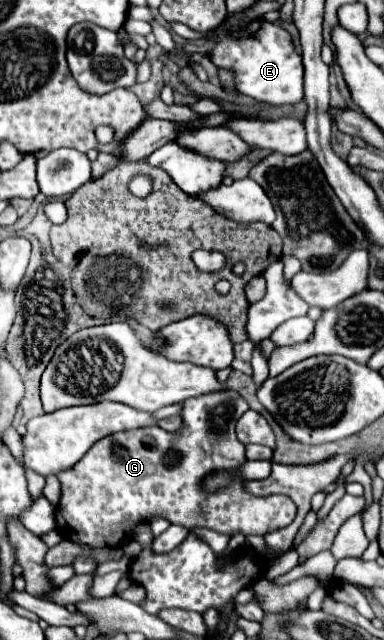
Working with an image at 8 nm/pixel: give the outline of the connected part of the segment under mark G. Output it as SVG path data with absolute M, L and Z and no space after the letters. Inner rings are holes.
M234 391L210 393L182 403L182 429L168 433L154 427L140 427L136 431L118 431L116 435L106 435L96 441L92 449L68 471L58 473L62 483L62 499L56 509L58 531L70 541L78 541L90 547L120 547L132 539L134 527L150 517L162 515L170 523L184 527L210 527L226 535L244 533L244 535L264 535L266 531L280 529L292 523L294 503L288 497L256 497L244 491L245 481L234 481L228 487L217 491L217 507L214 495L208 495L200 489L204 475L216 469L234 469L246 461L244 445L236 439L234 425L238 417L248 411L248 403Z

